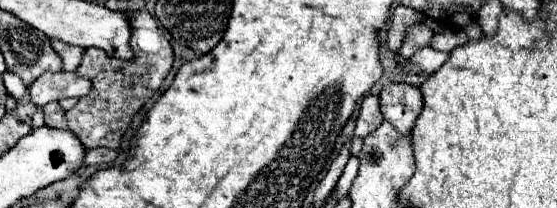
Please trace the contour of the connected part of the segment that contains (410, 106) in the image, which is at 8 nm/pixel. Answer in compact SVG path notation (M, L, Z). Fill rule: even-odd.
M392 83L380 91L380 111L386 121L390 121L402 133L414 127L420 111L424 107L422 91L408 83Z

